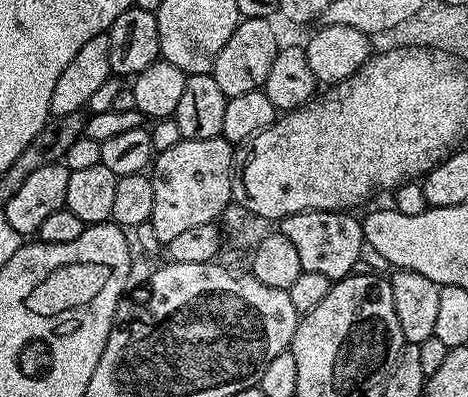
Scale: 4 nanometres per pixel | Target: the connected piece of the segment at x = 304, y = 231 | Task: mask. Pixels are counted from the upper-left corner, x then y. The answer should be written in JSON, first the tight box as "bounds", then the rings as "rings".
{"bounds":[278,210,366,280],"rings":[[[343,210],[294,212],[279,219],[278,230],[286,236],[286,240],[290,240],[290,244],[294,244],[298,260],[302,260],[302,268],[306,272],[318,272],[321,276],[339,280],[357,269],[360,253],[366,244],[361,219],[356,216]]]}

